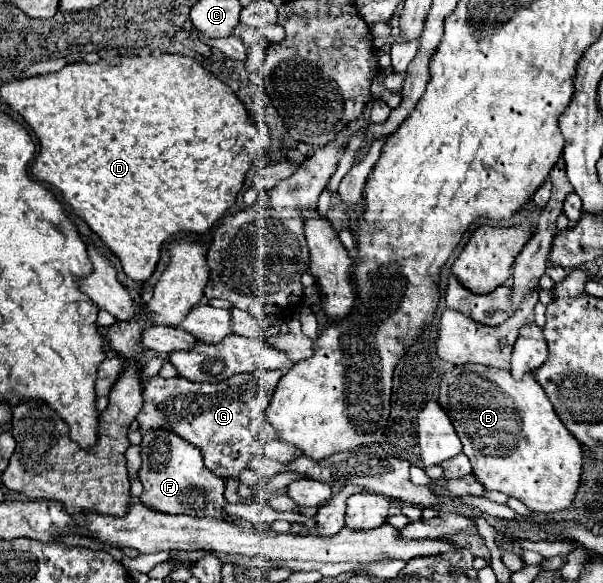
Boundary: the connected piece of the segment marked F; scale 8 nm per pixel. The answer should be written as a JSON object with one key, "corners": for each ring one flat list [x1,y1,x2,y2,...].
{"corners":[[156,428,142,432,142,470,140,482,144,484,144,494,140,498,142,504,166,512,166,514,190,514,190,516,212,516,212,518,226,518,224,506,224,482,214,476,204,466,202,454,194,444,182,440,178,434]]}

